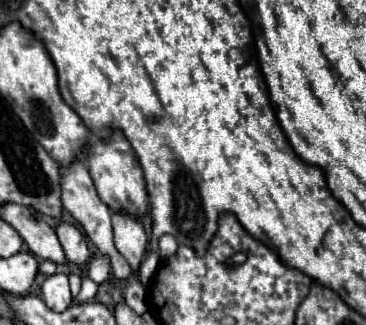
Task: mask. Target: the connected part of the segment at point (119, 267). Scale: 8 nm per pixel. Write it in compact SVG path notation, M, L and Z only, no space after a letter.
M83 157L79 161L75 161L73 165L69 165L67 169L61 169L61 189L63 189L63 207L75 217L77 225L85 231L87 239L95 245L95 249L99 253L105 253L111 261L111 273L117 279L127 279L131 275L131 267L129 263L123 259L123 255L119 255L119 251L115 251L113 245L113 231L111 231L111 209L99 199L95 185L91 183L91 175L87 175L87 165L83 161Z

